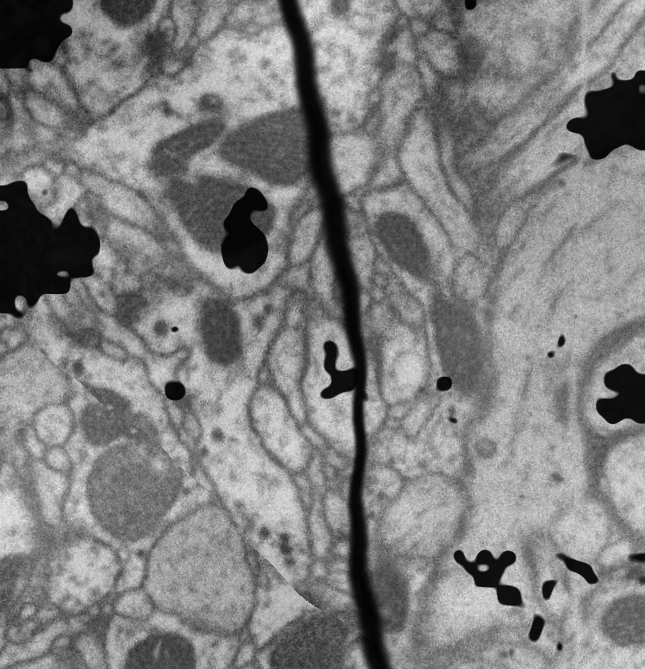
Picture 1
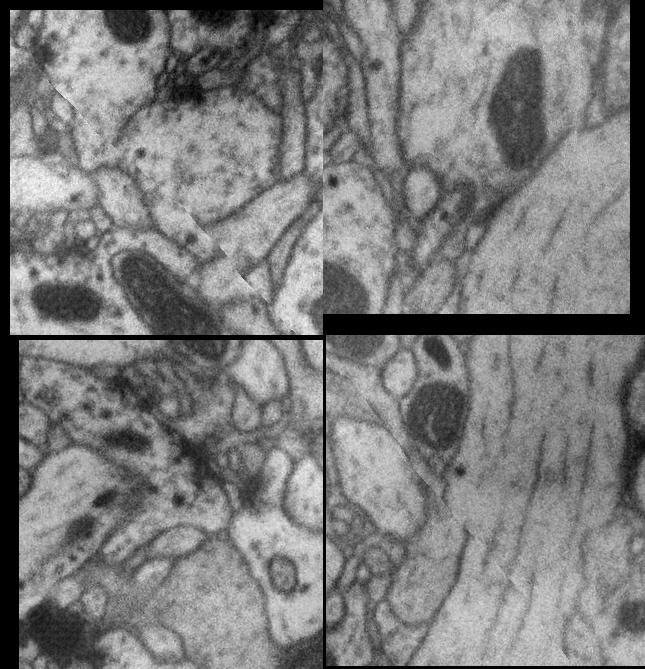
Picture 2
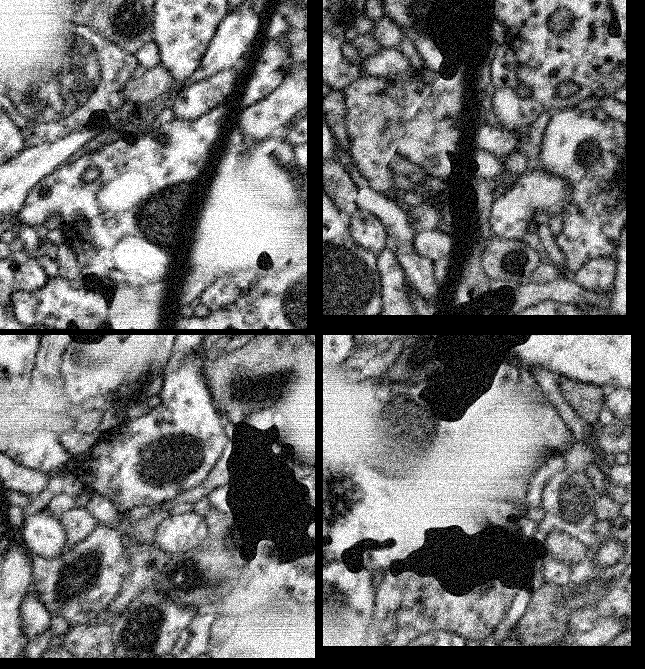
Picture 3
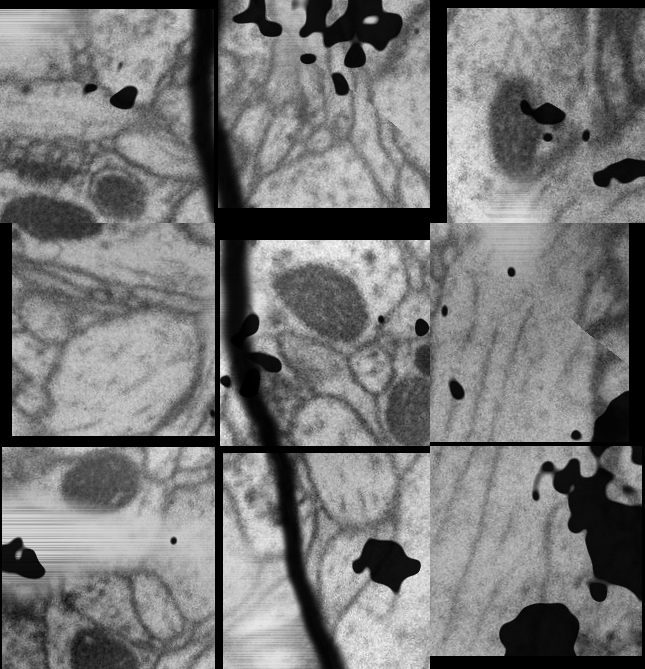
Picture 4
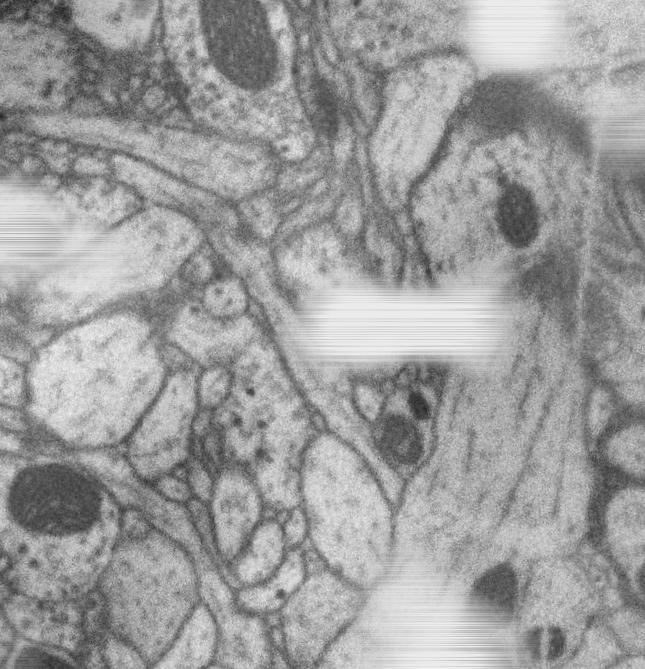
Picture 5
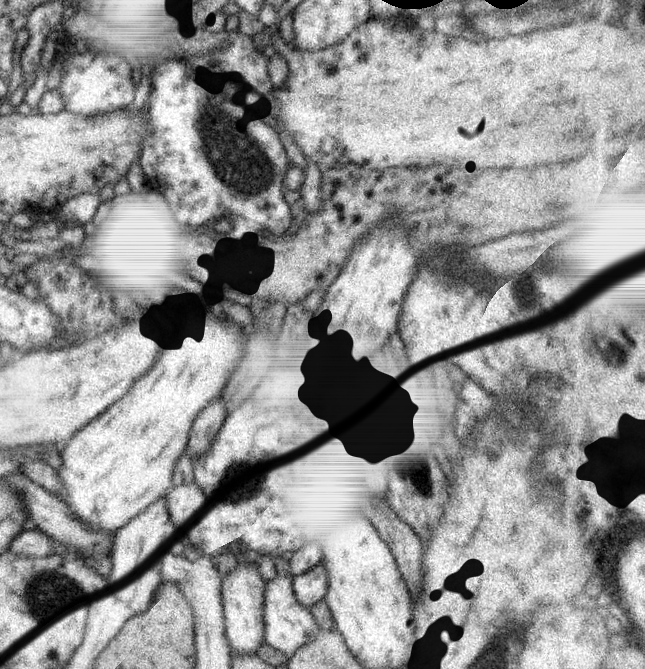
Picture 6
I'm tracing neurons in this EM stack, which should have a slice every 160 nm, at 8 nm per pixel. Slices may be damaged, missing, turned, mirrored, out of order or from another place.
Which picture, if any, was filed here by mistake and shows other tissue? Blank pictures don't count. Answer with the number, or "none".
3

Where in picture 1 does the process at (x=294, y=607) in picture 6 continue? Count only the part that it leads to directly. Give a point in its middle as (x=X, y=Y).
(x=225, y=344)

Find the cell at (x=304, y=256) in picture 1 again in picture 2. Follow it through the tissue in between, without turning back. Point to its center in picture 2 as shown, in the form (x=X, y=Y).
(x=258, y=282)

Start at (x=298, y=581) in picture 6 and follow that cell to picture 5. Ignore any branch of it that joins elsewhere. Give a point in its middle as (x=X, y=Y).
(x=268, y=597)

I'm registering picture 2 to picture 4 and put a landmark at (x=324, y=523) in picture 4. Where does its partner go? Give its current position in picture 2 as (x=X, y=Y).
(x=376, y=568)

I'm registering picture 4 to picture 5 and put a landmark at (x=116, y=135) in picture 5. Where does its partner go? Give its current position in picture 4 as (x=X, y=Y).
(x=150, y=117)

